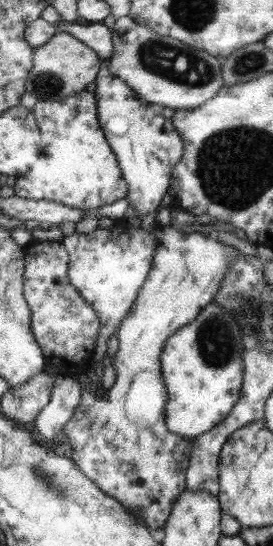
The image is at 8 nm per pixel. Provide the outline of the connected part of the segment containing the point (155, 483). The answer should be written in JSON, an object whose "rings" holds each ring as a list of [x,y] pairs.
{"rings":[[[168,226],[161,227],[158,235],[154,268],[143,291],[139,293],[134,308],[116,335],[119,340],[119,348],[114,355],[116,384],[108,390],[105,398],[98,400],[85,388],[88,379],[85,373],[81,373],[77,379],[82,385],[82,401],[62,431],[68,438],[68,455],[100,489],[130,508],[138,518],[144,519],[146,525],[164,529],[177,499],[186,489],[186,471],[193,440],[172,433],[167,426],[169,391],[164,380],[161,357],[168,339],[184,325],[190,324],[207,304],[212,303],[219,291],[220,282],[226,276],[228,264],[236,260],[239,252],[216,240],[214,234],[206,236],[191,231],[184,233],[184,230]]]}

